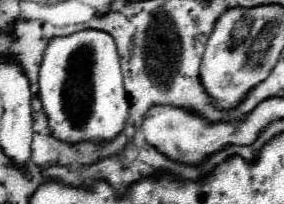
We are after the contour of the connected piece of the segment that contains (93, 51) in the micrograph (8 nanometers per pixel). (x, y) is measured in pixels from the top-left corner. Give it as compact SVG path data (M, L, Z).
M84 30L50 40L40 66L40 100L56 140L68 144L112 142L126 126L128 98L122 86L116 44L110 34Z

